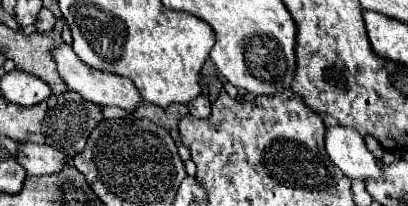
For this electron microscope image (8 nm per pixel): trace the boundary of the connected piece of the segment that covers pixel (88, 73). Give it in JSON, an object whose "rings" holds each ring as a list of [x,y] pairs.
{"rings":[[[66,43],[66,45],[62,45],[62,47],[56,47],[56,49],[52,51],[52,55],[54,55],[54,61],[56,61],[56,65],[58,65],[58,73],[60,73],[60,77],[64,79],[64,83],[66,83],[72,91],[80,93],[86,101],[96,103],[96,105],[100,105],[100,107],[110,107],[110,105],[114,105],[114,107],[120,107],[120,109],[124,109],[124,111],[128,111],[128,113],[132,113],[136,107],[142,105],[144,99],[142,99],[138,87],[136,87],[130,79],[118,77],[118,75],[110,75],[110,73],[102,73],[102,71],[98,71],[98,69],[88,67],[88,65],[82,63],[82,61],[78,59],[78,55],[72,51],[72,45]]]}

